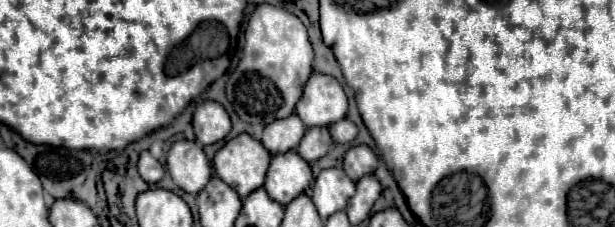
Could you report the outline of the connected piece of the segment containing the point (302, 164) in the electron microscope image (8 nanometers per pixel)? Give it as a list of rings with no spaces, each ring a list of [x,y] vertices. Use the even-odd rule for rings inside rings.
[[[289,151],[273,155],[263,187],[273,201],[287,205],[297,195],[301,195],[309,187],[309,183],[311,183],[309,163],[297,151]]]

